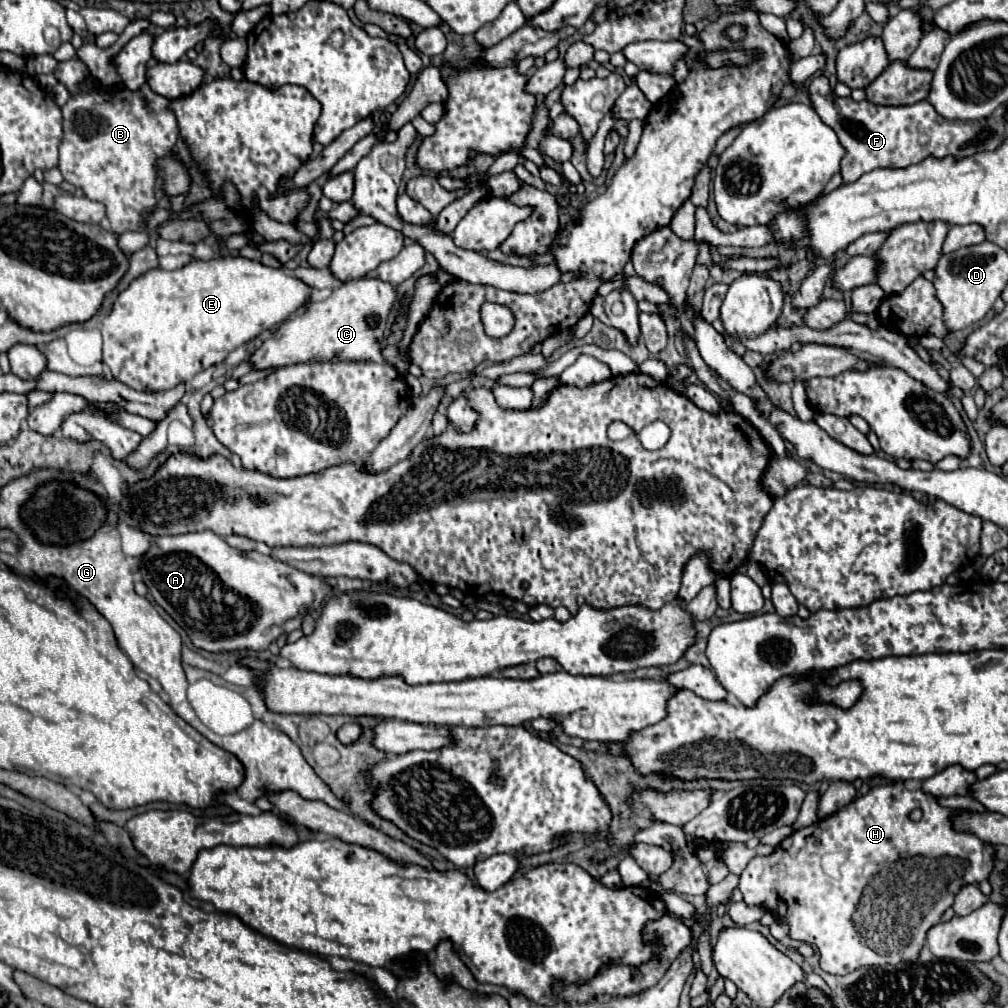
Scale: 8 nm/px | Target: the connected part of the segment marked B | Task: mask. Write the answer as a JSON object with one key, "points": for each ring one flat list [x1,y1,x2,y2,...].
{"points":[[72,58,68,62,58,62,54,76,70,92,68,102,62,106,64,136,58,146,60,150,58,170,62,172,64,180,80,188,88,200,96,200,106,206,110,230,114,234,122,234,128,230,144,230,142,228,144,218,156,208,154,162,158,156,166,156,166,152,174,148,178,132,180,132,176,114,170,110,172,100,152,92,148,84,142,84,136,92,128,90,124,84,102,86,94,82,88,66,78,58]]}

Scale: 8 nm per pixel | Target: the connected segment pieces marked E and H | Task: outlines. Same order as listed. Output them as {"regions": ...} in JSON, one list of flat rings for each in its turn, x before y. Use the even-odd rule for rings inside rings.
{"regions":[[[216,256,216,258,210,258,210,260,200,260,200,258,192,258,186,266,178,268,178,270,160,270,160,268,154,268,154,270,148,270,144,272,142,276,138,276,136,280,130,282,130,286,126,290,122,290,112,306,112,312,108,316,104,316,102,324,100,324,100,332,102,332,102,362,110,368,112,376,134,388,134,390,142,390,142,392,164,392,164,390,170,390,178,384,184,384,188,382,194,374,198,374,200,370,206,370,210,366,216,366,220,362,224,362,224,358,238,346,254,340,258,334,262,334,264,330,272,328,276,322,282,322,286,318,290,318,292,312,296,312,296,308,304,306,306,304,306,296,310,294,310,288,298,280,296,276,292,274,284,274,286,270,284,268,270,268,270,266,264,266,262,262,254,262,254,260,248,260,244,256]],[[904,782,880,784,880,786,872,788,868,794,850,802,846,808,832,814,830,818,824,818,822,822,818,820,804,830,792,832,786,840,782,840,782,844,774,850,774,854,762,856,762,858,752,858,746,866,746,870,742,872,742,880,740,880,738,888,742,890,746,904,756,904,756,906,766,908,768,912,774,912,780,920,786,920,790,924,790,936,794,940,812,944,820,954,822,970,826,970,830,974,848,974,860,966,872,966,872,964,898,964,902,960,916,960,924,946,926,932,930,930,930,926,938,924,942,914,954,904,954,898,948,898,948,894,956,894,960,888,964,888,968,884,978,884,982,880,988,880,990,872,992,872,994,848,982,840,978,840,978,836,970,836,968,832,954,832,950,828,950,816,954,816,954,812,958,812,958,810,942,808,934,796,924,794,922,790,914,790,914,792,906,790],[914,808,922,810,922,818,918,822,910,820,910,812]]]}

